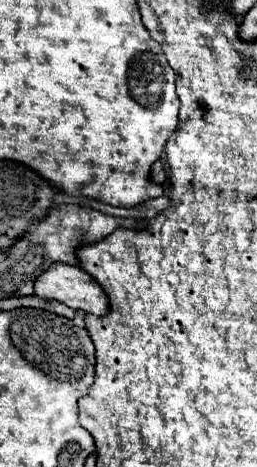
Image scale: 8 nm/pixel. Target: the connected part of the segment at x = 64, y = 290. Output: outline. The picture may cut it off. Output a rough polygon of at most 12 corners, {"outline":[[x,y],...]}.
{"outline":[[56,264],[34,290],[72,310],[108,314],[102,286],[80,266]]}

